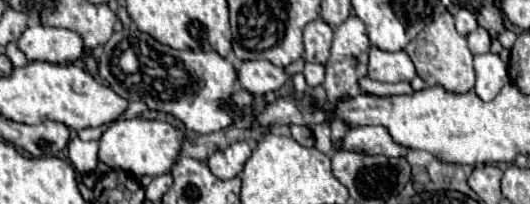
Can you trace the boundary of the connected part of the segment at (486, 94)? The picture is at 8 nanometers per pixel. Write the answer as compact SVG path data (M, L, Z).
M494 53L474 55L476 69L476 95L482 101L492 101L502 85L508 81L508 65Z

